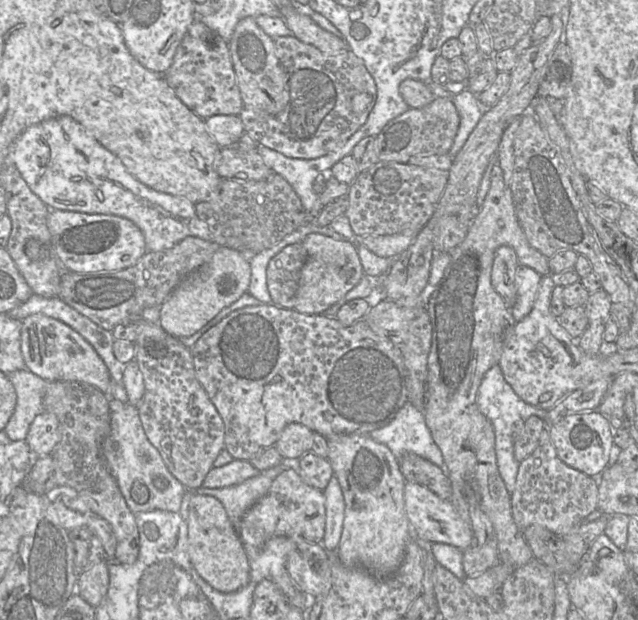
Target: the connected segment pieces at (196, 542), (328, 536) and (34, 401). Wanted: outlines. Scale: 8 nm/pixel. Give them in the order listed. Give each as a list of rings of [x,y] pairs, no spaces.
[[[194,494],[186,522],[189,558],[200,577],[224,594],[237,592],[247,586],[250,581],[248,556],[222,503],[209,495]]]
[[[333,475],[324,489],[326,505],[326,526],[322,546],[331,554],[339,545],[345,516],[345,500],[341,486]]]
[[[27,369],[6,376],[15,389],[16,405],[3,431],[11,441],[22,441],[34,418],[43,411],[43,399],[49,382]]]

